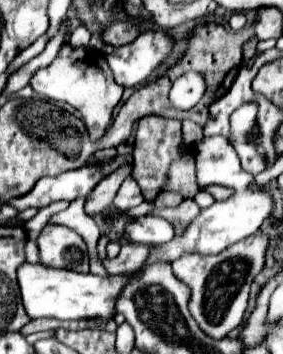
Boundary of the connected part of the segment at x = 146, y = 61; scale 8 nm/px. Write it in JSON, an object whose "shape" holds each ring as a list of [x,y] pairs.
{"shape":[[[145,32],[123,46],[103,46],[103,56],[121,86],[139,86],[165,62],[173,50],[173,38],[161,32]]]}

